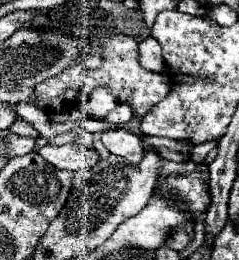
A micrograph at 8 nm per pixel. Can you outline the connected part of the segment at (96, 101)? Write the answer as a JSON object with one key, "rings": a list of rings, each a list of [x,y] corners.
{"rings":[[[96,89],[82,107],[92,115],[100,117],[100,115],[106,115],[110,109],[114,109],[114,97],[110,95],[108,89]]]}

